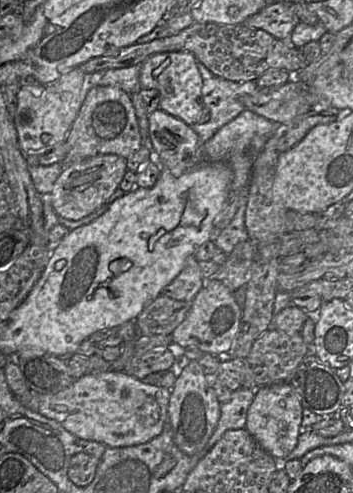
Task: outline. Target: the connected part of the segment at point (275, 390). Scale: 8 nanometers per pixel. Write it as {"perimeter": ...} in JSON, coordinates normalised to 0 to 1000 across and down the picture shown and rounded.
{"perimeter":[[[819,775],[728,787],[703,830],[694,870],[782,933],[807,933],[839,907],[858,874],[858,830],[847,801]]]}

